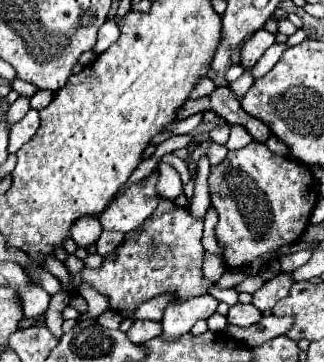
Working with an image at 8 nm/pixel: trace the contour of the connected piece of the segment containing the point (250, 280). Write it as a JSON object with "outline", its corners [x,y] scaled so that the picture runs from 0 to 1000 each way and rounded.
{"outline":[[[793,757],[787,762],[759,768],[753,776],[747,776],[747,782],[735,785],[725,798],[735,804],[735,809],[759,807],[781,812],[802,793],[809,793],[812,782],[818,782],[818,776]]]}

